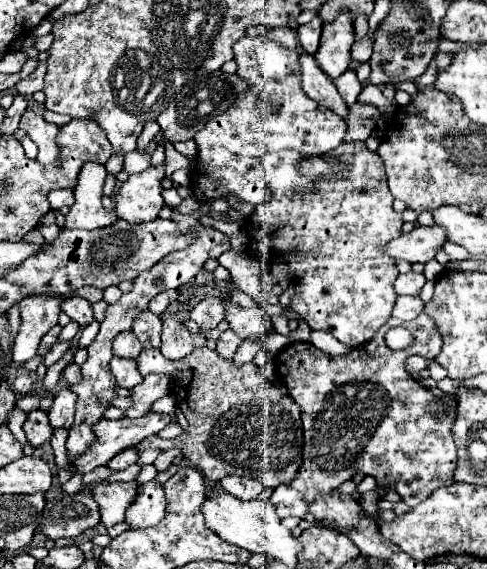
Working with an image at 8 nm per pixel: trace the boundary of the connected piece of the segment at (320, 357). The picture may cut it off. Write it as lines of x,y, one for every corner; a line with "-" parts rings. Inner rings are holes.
422,312
412,322
400,322
392,318
386,326
382,326
376,336
364,344
354,348
350,354
344,356
330,356
310,342
292,342
284,350
280,350
274,358
276,370
288,388
290,396
302,408
302,424
304,424
304,462
298,478
288,486
282,484
274,488
270,502
276,506
278,518
298,516
302,518
308,512
308,504
316,494
326,494
336,490
342,482
350,480
356,472
370,474
378,480
378,486
390,486
396,490
408,506
418,506
426,500
436,488
450,486
454,482
452,474
456,468
456,446
452,440
452,424
456,414
446,414
446,418
434,418
426,414
426,406
434,402
432,392
428,392
418,380
414,380
406,368
404,360
412,354
436,358
442,346
442,336
436,328
432,316
-
392,326
404,326
412,330
412,346
402,350
390,350
386,346
386,332

